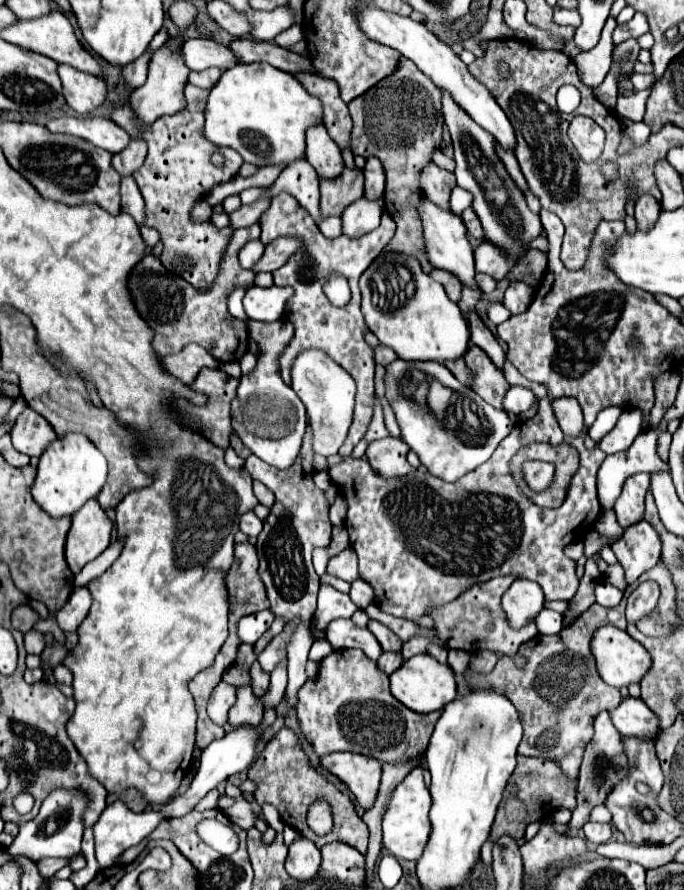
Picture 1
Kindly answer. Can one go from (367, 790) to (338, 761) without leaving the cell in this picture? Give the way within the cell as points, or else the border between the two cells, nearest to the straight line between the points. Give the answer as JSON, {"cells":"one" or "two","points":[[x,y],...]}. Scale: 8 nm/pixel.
{"cells":"one","points":[[358,774]]}

